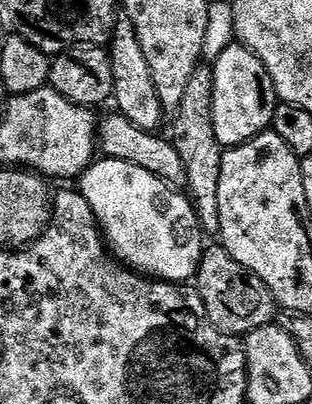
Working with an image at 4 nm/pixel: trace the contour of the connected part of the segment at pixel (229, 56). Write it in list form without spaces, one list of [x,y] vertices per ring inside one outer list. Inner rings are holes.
[[[235,41],[213,60],[213,133],[224,149],[239,147],[268,130],[276,106],[273,77],[255,52]]]

